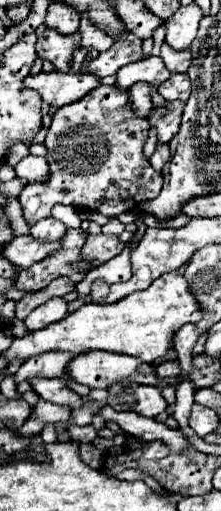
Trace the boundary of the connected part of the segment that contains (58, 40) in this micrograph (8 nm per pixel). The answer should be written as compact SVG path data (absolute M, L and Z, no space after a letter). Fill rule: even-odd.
M47 29L43 37L37 38L37 55L49 59L59 71L69 71L69 61L79 47L79 39L79 33L73 37L61 37L59 33L53 33L53 29Z

